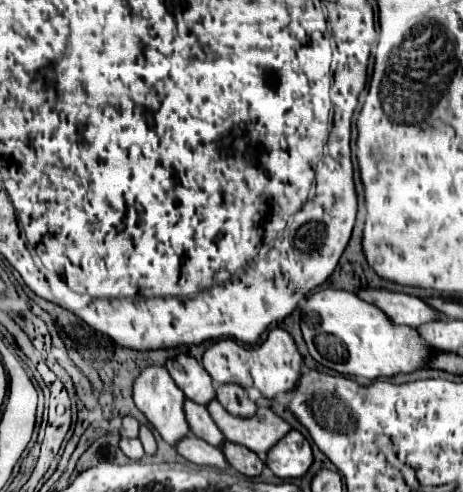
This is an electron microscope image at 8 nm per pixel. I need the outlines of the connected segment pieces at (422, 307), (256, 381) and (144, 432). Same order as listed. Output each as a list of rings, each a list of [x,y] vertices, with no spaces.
[[[360,288],[356,294],[364,302],[370,302],[376,308],[380,308],[394,324],[398,322],[402,326],[418,328],[420,324],[426,324],[434,318],[444,318],[440,312],[432,310],[424,300],[404,292],[390,292],[382,288]]]
[[[274,328],[268,332],[266,340],[256,346],[238,344],[236,340],[230,340],[230,338],[210,344],[206,352],[202,354],[202,366],[206,368],[210,378],[220,384],[232,382],[244,388],[254,386],[266,398],[274,398],[276,394],[284,394],[296,386],[300,378],[300,370],[302,370],[302,356],[296,350],[292,336],[282,328]]]
[[[144,424],[140,426],[138,438],[140,438],[140,442],[142,442],[146,454],[154,454],[154,452],[156,452],[156,440],[154,440],[154,436],[152,436],[152,432],[150,432],[148,426],[144,426]]]

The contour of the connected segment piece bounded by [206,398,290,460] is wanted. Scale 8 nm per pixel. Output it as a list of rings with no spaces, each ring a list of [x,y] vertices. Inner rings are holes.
[[[212,398],[206,408],[226,440],[250,448],[262,460],[266,450],[270,450],[270,446],[274,446],[274,442],[278,442],[290,430],[290,424],[268,408],[258,408],[258,412],[250,418],[240,418],[226,412],[216,398]]]

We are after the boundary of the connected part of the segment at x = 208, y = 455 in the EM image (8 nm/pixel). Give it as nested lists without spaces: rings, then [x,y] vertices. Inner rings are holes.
[[[186,436],[182,440],[178,440],[176,450],[180,456],[184,456],[186,460],[200,464],[200,466],[218,466],[218,468],[228,468],[228,462],[224,460],[224,456],[220,454],[220,450],[216,446],[210,446],[206,442],[202,442],[196,436]]]

